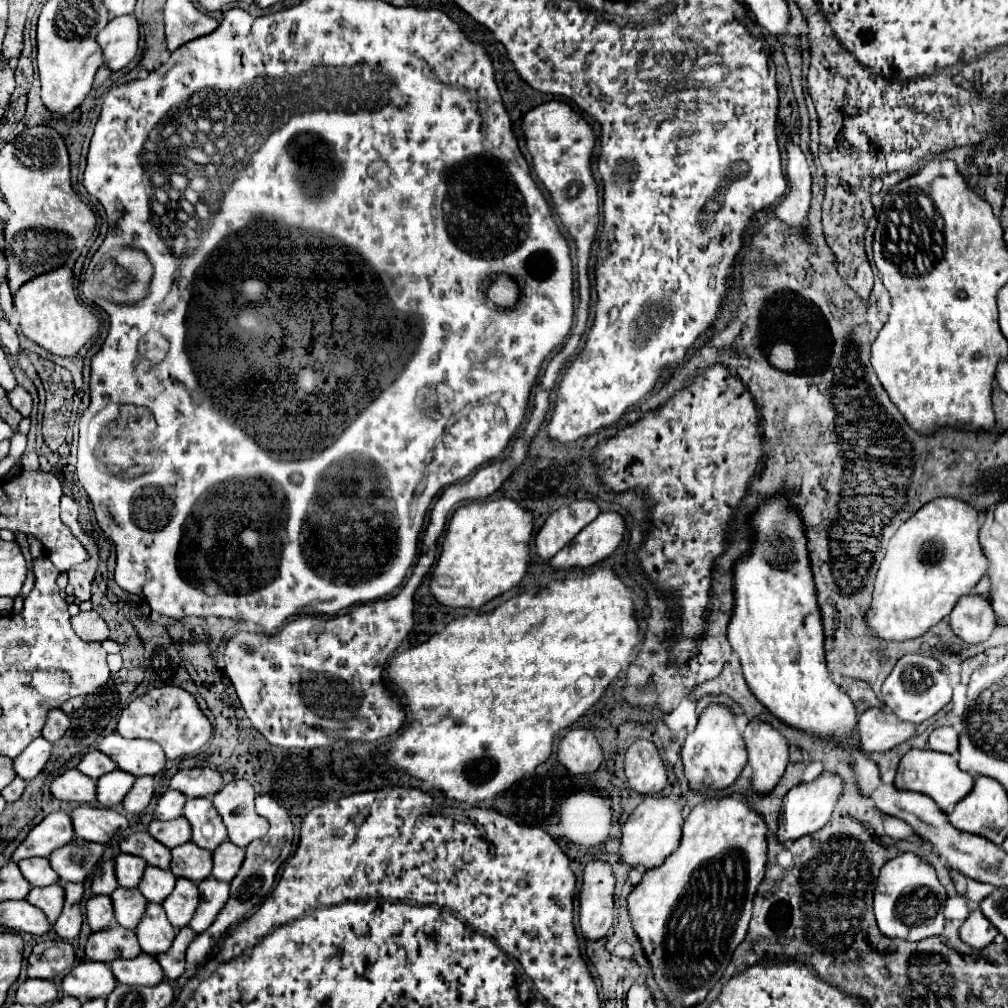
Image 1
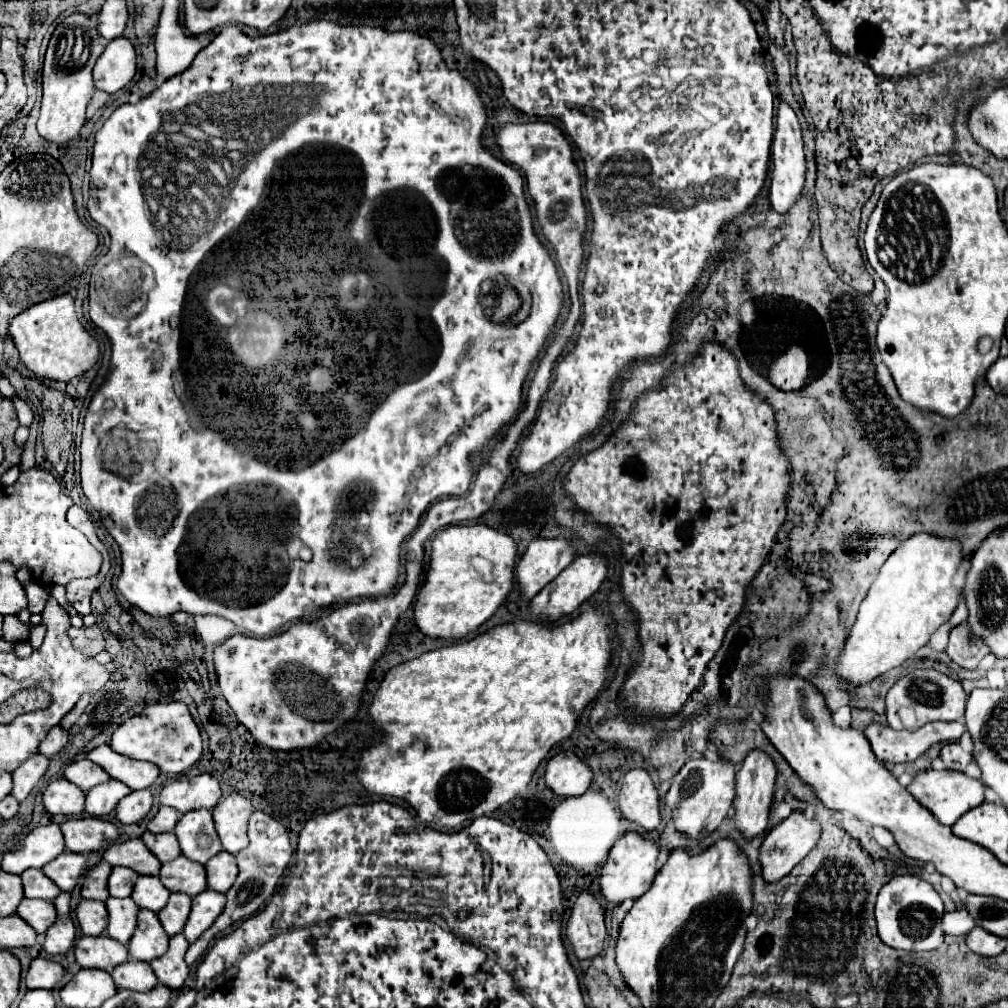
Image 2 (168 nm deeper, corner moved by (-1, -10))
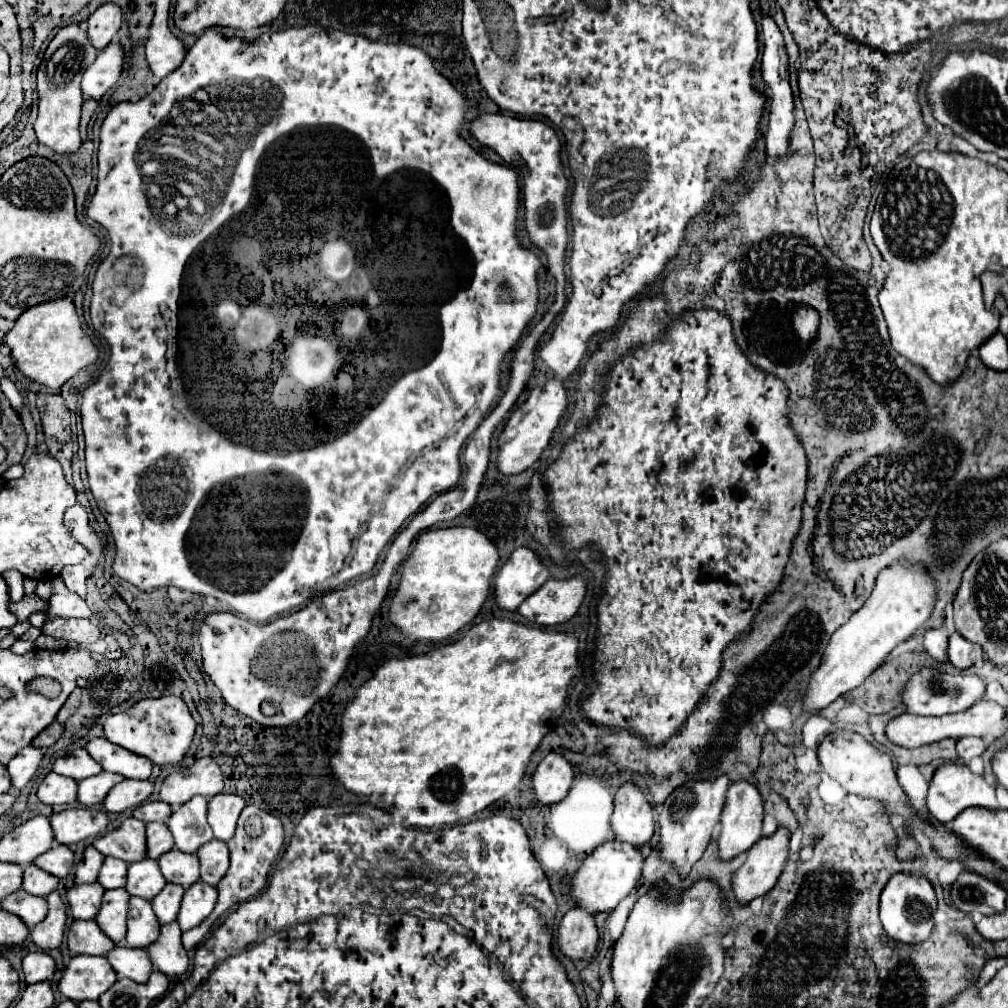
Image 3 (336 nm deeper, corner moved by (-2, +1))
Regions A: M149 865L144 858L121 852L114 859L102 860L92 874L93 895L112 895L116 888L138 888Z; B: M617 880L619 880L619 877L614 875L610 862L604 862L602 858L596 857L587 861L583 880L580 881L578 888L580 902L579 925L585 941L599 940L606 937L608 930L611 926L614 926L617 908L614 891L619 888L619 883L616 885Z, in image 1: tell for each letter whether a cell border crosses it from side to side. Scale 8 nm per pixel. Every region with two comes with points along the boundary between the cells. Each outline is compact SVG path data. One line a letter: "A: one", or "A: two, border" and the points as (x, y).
A: two, border (113, 859), (114, 875), (119, 886)
B: one

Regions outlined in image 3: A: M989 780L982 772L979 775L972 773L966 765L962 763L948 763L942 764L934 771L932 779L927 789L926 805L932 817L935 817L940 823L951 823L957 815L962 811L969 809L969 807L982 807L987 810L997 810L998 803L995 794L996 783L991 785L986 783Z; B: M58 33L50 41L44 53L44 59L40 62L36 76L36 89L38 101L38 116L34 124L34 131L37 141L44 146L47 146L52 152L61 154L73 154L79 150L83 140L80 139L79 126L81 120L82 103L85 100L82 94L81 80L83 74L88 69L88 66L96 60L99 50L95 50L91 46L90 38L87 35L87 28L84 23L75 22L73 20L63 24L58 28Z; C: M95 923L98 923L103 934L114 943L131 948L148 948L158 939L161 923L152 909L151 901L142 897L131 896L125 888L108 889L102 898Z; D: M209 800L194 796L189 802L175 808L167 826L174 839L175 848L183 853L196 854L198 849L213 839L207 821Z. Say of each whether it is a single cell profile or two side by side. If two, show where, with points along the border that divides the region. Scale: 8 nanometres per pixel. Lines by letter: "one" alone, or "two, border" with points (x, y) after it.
A: one
B: one
C: two, border (130, 895), (126, 920), (124, 944)
D: one

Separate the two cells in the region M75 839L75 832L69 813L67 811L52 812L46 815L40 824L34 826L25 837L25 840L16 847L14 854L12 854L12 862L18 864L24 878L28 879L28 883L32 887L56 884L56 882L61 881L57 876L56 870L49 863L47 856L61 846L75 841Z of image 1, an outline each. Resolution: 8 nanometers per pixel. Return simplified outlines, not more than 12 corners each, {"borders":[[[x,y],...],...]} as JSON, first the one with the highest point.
{"borders":[[[67,811],[34,826],[12,862],[47,857],[75,841]],[[47,857],[17,864],[32,887],[61,882]]]}

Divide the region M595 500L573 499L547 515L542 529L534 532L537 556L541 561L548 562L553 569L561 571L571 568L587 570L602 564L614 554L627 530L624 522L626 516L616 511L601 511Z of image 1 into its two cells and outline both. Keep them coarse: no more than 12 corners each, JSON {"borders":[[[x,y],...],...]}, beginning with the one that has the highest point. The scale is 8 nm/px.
{"borders":[[[573,499],[534,532],[537,556],[551,558],[601,512],[596,499]],[[599,512],[549,560],[553,569],[602,564],[623,541],[625,517]]]}

